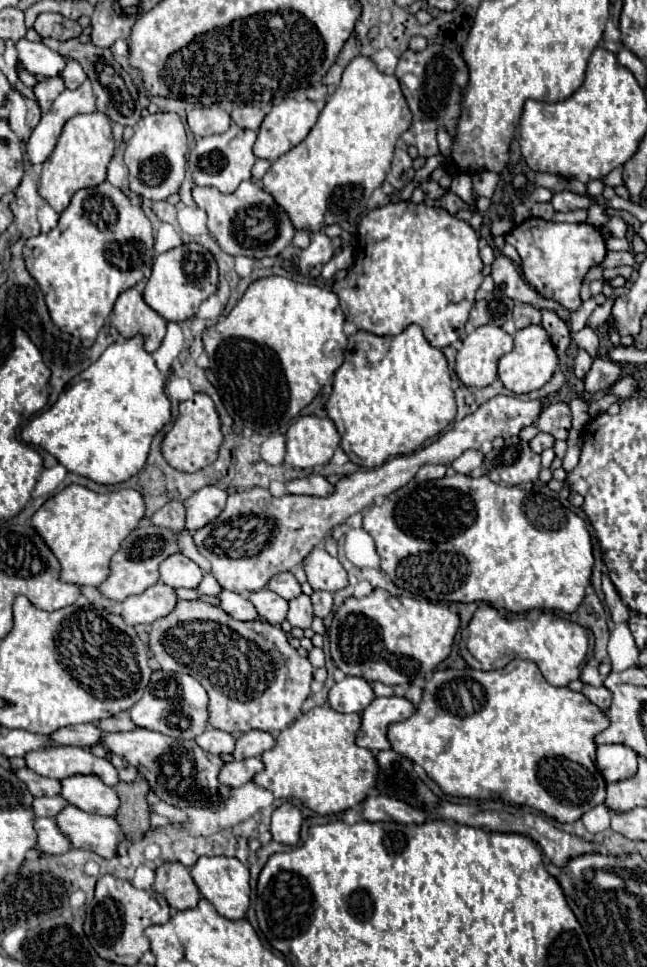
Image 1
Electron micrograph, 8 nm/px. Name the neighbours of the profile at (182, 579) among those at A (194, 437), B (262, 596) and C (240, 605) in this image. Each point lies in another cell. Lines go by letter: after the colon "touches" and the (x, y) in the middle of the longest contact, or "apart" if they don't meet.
A: apart
B: apart
C: apart

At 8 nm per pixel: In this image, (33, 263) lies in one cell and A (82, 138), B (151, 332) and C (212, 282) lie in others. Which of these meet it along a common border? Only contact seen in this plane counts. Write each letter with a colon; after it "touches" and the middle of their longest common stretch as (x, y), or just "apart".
A: touches (79, 190)
B: touches (116, 299)
C: touches (150, 268)

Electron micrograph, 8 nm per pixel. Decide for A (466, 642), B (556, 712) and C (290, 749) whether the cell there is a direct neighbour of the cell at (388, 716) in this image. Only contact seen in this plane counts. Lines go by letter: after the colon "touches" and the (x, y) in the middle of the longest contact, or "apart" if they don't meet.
A: apart
B: touches (398, 722)
C: touches (356, 735)

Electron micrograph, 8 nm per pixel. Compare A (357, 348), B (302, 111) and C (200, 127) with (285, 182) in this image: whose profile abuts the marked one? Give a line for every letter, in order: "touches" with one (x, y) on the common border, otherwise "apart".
A: apart
B: touches (301, 140)
C: apart

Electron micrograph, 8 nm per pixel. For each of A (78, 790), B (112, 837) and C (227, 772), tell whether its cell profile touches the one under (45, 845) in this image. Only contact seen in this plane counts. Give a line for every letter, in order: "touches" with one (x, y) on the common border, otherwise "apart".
A: apart
B: touches (63, 832)
C: apart

